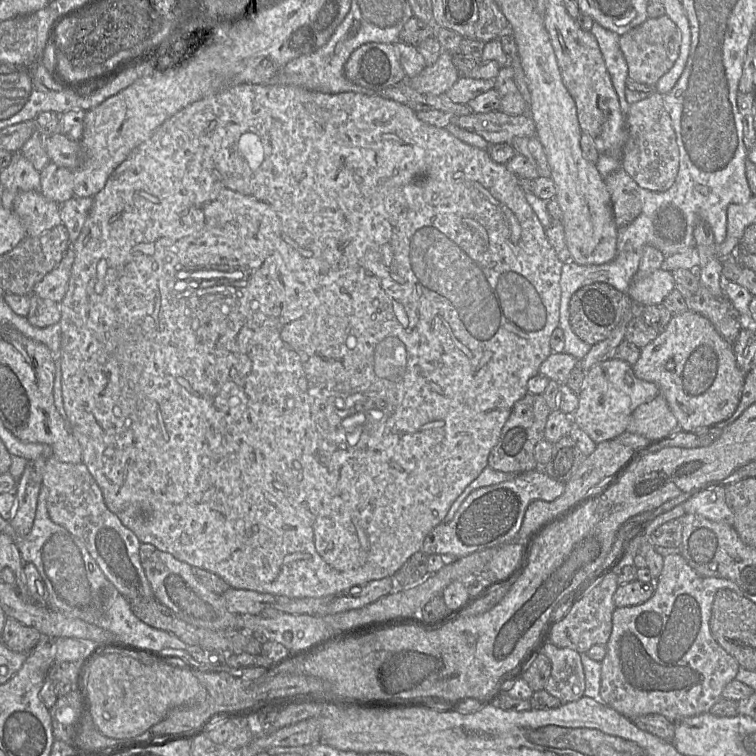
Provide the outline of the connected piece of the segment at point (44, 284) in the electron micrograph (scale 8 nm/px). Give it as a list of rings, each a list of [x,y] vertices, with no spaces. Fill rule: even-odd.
[[[71,244],[61,262],[35,285],[32,294],[59,304],[65,296],[74,259]]]

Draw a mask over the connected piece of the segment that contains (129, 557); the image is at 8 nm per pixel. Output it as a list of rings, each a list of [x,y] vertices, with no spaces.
[[[53,455],[45,460],[42,486],[47,489],[50,519],[66,528],[85,545],[105,578],[129,602],[135,598],[153,598],[153,591],[140,562],[141,542],[104,503],[102,492],[83,462],[59,461]]]

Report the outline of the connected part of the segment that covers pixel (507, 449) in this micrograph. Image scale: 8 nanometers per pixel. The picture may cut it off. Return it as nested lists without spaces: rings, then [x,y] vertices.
[[[527,393],[518,400],[502,428],[497,444],[488,456],[488,466],[506,473],[524,473],[537,469],[534,448],[540,440],[544,439],[545,425],[550,412],[543,394]]]

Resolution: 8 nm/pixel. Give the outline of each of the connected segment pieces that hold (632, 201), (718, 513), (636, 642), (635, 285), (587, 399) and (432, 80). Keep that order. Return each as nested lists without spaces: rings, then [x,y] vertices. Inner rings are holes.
[[[619,168],[604,178],[604,183],[611,197],[617,228],[629,225],[642,211],[642,201],[639,193],[641,187],[623,168]]]
[[[709,486],[692,493],[682,504],[685,513],[703,516],[715,522],[733,524],[733,512],[725,499],[725,486]]]
[[[670,554],[663,558],[663,568],[659,577],[655,581],[655,591],[651,598],[644,603],[616,607],[612,613],[612,631],[606,643],[606,654],[601,661],[601,685],[600,700],[607,706],[613,708],[628,719],[635,719],[639,716],[649,714],[660,714],[671,722],[680,719],[697,716],[710,712],[713,705],[722,698],[724,687],[736,678],[739,664],[736,659],[728,654],[715,640],[710,629],[710,618],[714,596],[719,589],[730,589],[738,595],[742,595],[743,589],[734,582],[717,577],[705,577],[698,574],[685,560],[681,554]]]
[[[657,269],[646,277],[635,279],[630,284],[628,295],[640,307],[663,303],[675,288],[671,271]]]
[[[609,358],[586,371],[582,389],[578,394],[578,407],[569,416],[574,424],[599,444],[624,433],[634,410],[658,394],[658,387],[652,382],[637,378],[632,366],[626,361]]]
[[[442,52],[437,61],[423,69],[416,77],[406,79],[419,93],[439,96],[445,94],[461,77],[452,61],[451,52]]]

